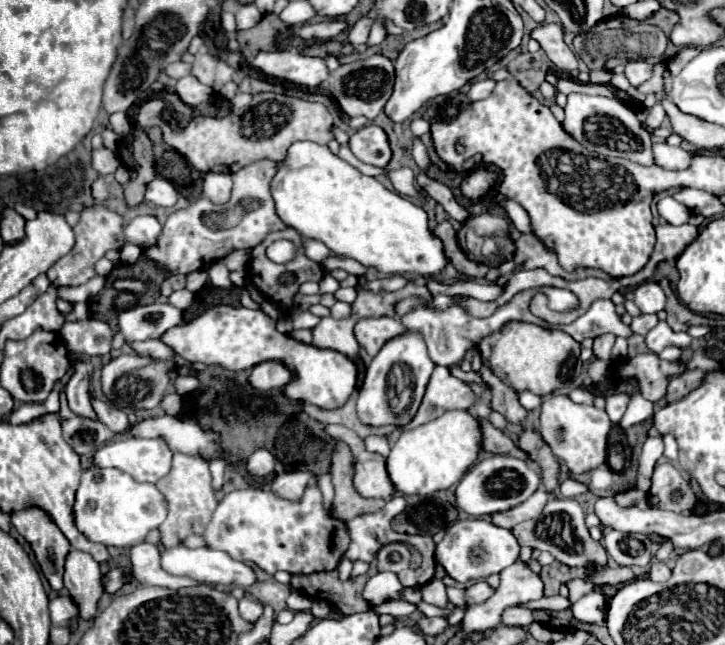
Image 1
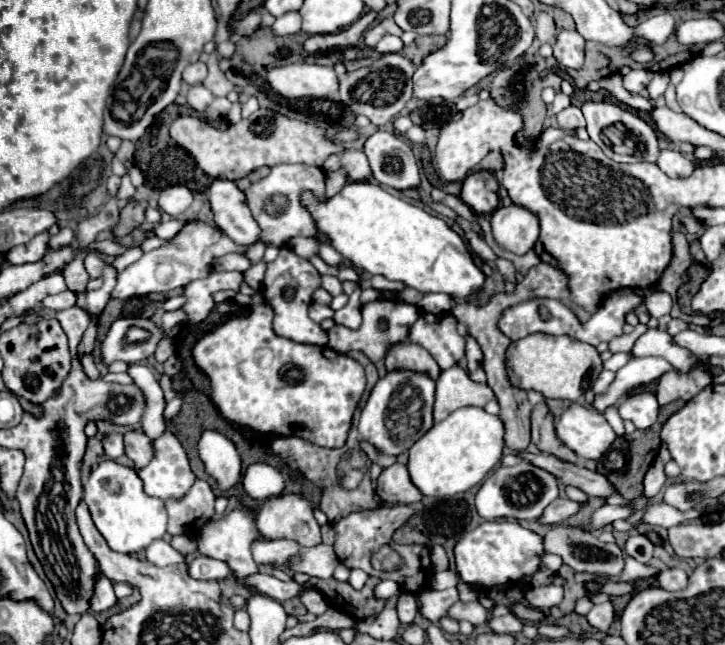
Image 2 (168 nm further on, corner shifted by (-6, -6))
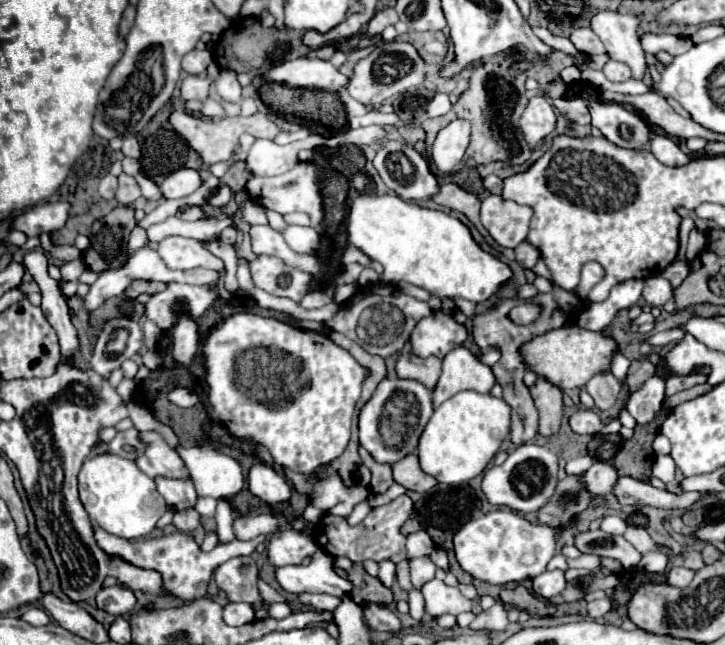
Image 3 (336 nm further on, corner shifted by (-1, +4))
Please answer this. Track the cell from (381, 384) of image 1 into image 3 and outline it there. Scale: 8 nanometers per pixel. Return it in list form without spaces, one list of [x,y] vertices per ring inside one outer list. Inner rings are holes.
[[[385,377],[359,413],[359,441],[375,461],[395,465],[395,461],[417,451],[419,437],[431,415],[433,403],[429,389],[417,381]]]

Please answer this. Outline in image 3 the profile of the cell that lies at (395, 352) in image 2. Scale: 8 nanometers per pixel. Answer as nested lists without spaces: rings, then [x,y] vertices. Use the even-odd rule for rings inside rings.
[[[413,353],[411,355],[399,355],[397,375],[401,379],[415,379],[415,381],[423,383],[429,391],[433,391],[437,385],[437,379],[441,375],[441,359],[437,359],[437,357],[419,359]]]

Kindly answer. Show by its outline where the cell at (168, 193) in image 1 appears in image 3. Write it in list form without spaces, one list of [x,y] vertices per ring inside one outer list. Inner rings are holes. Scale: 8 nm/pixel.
[[[183,167],[183,169],[167,175],[159,187],[161,187],[165,199],[181,199],[201,187],[201,177],[199,177],[199,171]]]

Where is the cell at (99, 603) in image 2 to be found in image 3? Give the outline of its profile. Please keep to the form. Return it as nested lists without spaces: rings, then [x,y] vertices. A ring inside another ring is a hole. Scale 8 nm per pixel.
[[[113,585],[113,587],[101,589],[97,593],[97,607],[115,617],[131,613],[135,603],[137,603],[137,599],[135,599],[133,591],[127,587],[121,587],[121,585]]]

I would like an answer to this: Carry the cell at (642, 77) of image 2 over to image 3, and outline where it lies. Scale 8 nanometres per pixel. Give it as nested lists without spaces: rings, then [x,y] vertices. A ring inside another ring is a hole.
[[[607,61],[605,67],[603,67],[603,73],[609,81],[627,81],[631,77],[631,71],[625,63],[619,63],[619,61]]]

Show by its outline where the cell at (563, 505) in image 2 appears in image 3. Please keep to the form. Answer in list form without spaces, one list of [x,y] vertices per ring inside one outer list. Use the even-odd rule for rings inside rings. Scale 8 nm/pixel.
[[[595,461],[585,473],[585,485],[593,495],[609,495],[619,477],[621,475],[613,461]]]

